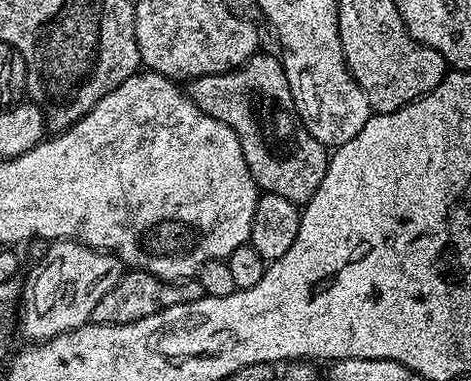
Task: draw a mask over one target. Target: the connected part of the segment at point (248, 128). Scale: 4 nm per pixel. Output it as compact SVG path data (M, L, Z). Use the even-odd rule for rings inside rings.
M259 52L235 70L189 79L188 93L196 108L200 108L200 112L228 124L228 128L236 132L240 148L244 152L244 160L256 180L259 191L305 204L314 195L316 188L320 188L320 180L324 180L326 171L328 150L320 144L320 140L310 135L306 125L292 109L294 97L288 88L288 76L282 67L281 57L274 55L273 58L270 54Z

